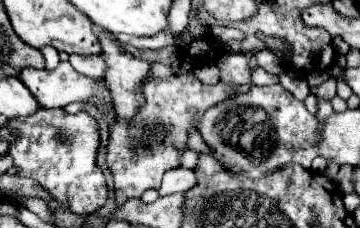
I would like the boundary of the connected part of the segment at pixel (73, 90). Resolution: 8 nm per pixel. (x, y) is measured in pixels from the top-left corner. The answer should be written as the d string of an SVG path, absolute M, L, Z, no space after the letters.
M61 62L57 66L57 70L33 70L33 68L25 68L19 78L23 80L23 84L31 90L31 94L37 98L37 102L43 108L65 108L71 102L93 104L101 112L111 112L115 108L111 92L107 88L105 80L103 78L89 78L89 76L79 74L77 70L73 70L73 66L69 62Z

